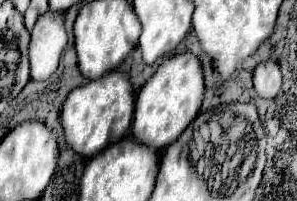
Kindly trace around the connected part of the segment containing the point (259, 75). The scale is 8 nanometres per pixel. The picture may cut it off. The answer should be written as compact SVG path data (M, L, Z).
M261 62L253 70L253 86L261 98L275 98L281 88L281 70L277 62Z

